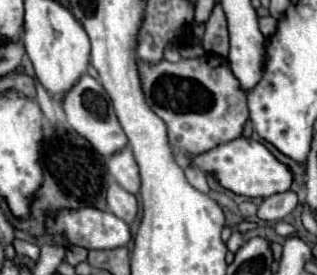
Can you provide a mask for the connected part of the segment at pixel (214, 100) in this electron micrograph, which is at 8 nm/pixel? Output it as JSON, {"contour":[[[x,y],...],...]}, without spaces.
{"contour":[[[206,54],[202,60],[182,58],[178,62],[160,60],[156,64],[138,60],[138,72],[144,100],[164,120],[172,148],[188,156],[198,156],[242,134],[248,120],[246,92],[240,88],[226,58]]]}

